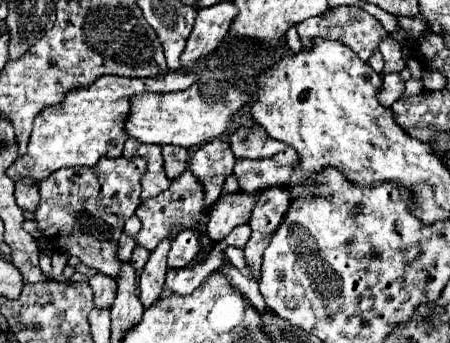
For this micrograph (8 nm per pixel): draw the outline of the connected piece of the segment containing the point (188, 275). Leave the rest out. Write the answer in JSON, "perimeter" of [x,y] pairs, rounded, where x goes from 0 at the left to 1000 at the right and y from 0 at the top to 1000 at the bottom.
{"perimeter":[[[460,758],[456,770],[442,770],[438,781],[398,781],[398,787],[376,781],[367,840],[384,845],[389,857],[424,857],[429,845],[438,845],[447,834],[447,822],[473,787],[478,781],[469,776],[469,758]]]}

